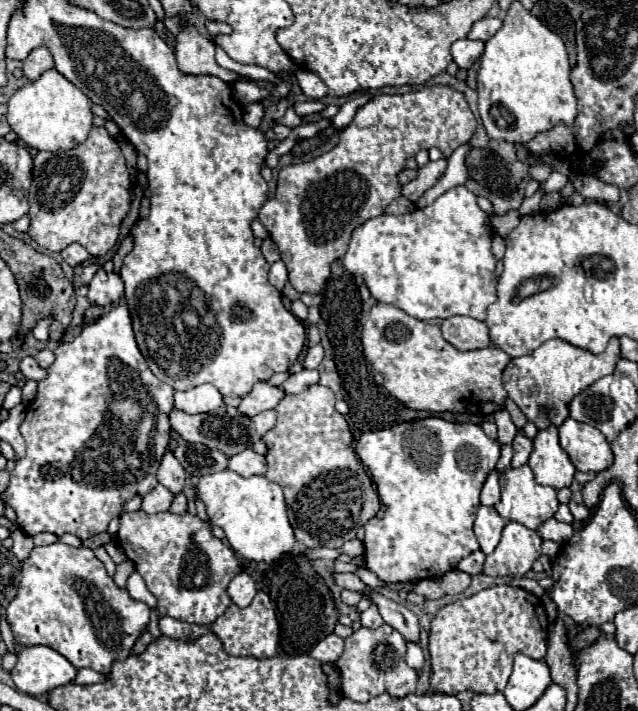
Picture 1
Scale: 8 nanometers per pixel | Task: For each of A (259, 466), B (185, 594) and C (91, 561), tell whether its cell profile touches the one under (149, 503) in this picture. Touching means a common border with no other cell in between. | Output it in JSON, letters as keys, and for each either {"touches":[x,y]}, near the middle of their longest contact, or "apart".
{"A":"apart","B":{"touches":[153,513]},"C":"apart"}

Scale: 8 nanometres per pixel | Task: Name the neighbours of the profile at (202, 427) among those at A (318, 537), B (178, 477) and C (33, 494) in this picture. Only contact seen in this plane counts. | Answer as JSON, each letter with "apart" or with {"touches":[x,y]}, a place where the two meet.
{"A":{"touches":[272,427]},"B":"apart","C":{"touches":[168,418]}}

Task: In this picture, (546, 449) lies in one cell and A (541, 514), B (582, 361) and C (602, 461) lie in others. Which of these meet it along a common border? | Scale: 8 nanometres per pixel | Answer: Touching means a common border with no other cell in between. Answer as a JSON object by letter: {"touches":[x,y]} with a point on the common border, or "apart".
{"A":{"touches":[537,481]},"B":{"touches":[548,425]},"C":{"touches":[565,451]}}

